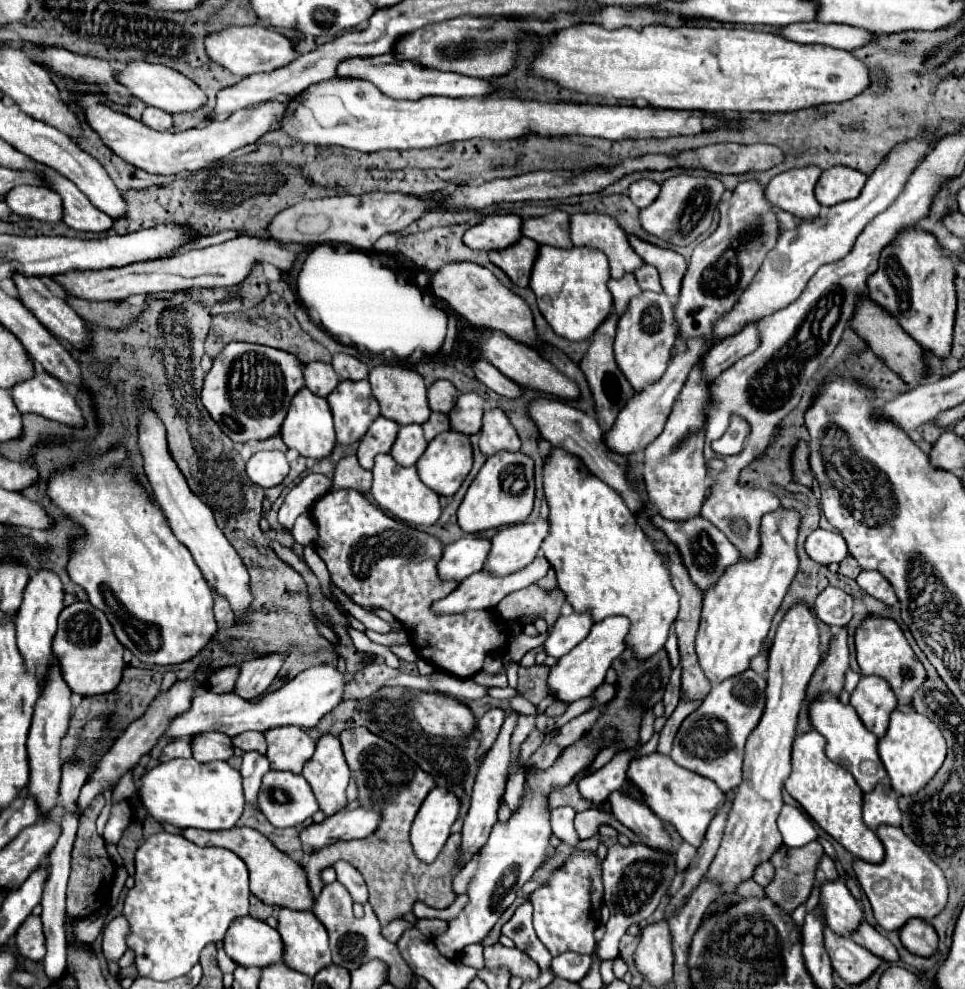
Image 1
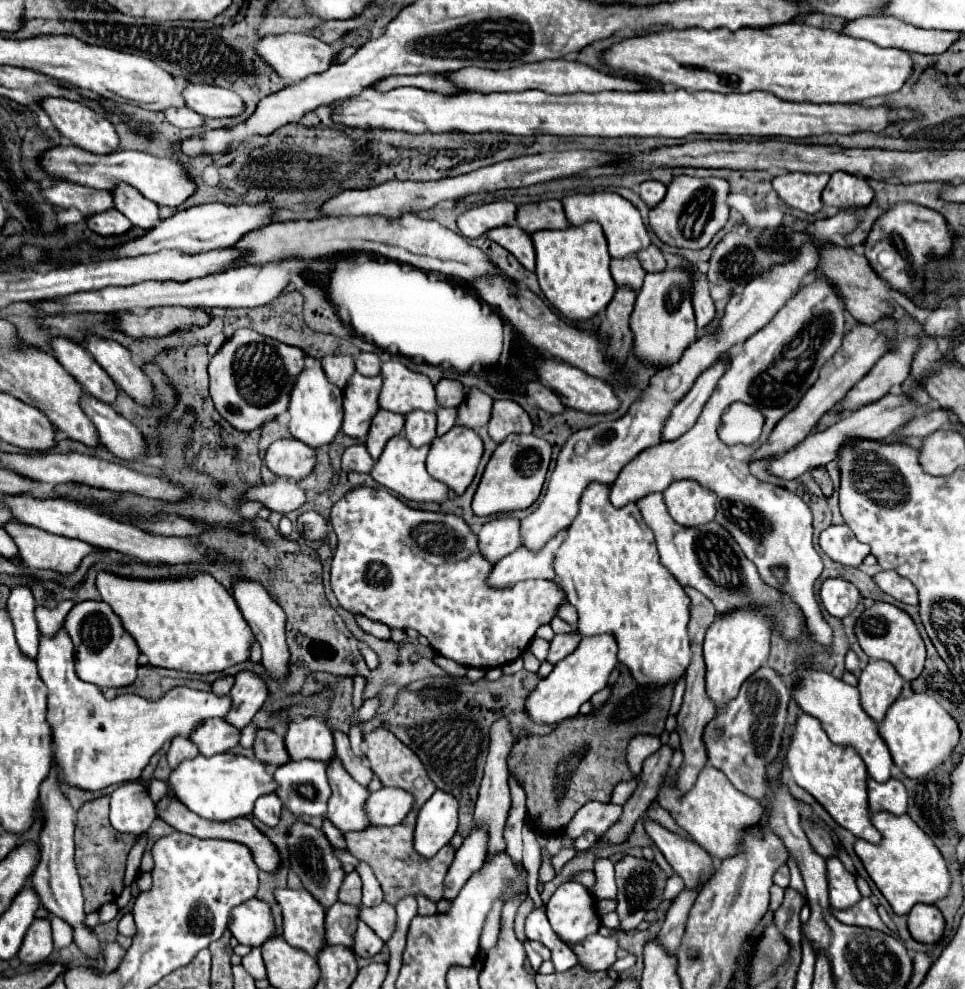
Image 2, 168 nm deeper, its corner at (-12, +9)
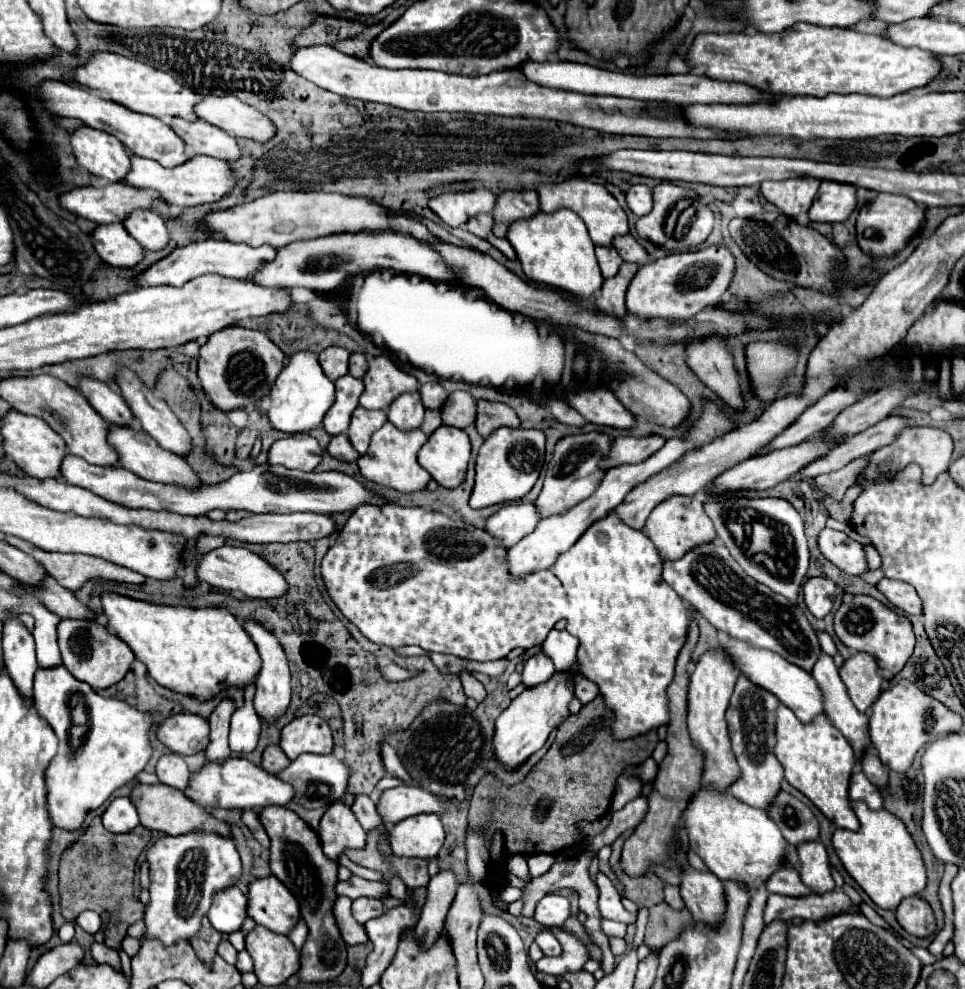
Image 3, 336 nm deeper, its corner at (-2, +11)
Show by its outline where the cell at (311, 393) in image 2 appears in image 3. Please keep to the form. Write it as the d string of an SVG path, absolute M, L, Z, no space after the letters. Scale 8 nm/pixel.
M300 352L290 356L288 364L278 374L270 390L270 408L266 412L270 424L286 434L304 434L322 424L326 410L334 402L334 384L326 378L314 352Z

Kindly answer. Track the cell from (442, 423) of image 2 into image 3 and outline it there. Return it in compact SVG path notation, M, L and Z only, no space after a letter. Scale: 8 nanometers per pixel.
M426 410L426 418L424 418L420 430L422 430L426 436L430 436L430 434L432 434L436 428L440 428L440 426L442 426L440 410Z

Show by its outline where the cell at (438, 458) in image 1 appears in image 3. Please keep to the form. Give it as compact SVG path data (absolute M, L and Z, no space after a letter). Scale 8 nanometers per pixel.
M440 426L418 452L418 462L444 488L456 488L464 482L468 460L468 434L452 426Z

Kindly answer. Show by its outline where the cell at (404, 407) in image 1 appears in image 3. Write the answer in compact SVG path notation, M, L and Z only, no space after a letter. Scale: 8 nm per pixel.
M386 356L368 358L368 372L362 382L364 392L360 396L360 406L370 410L388 410L396 396L418 390L418 380L412 374L402 372Z

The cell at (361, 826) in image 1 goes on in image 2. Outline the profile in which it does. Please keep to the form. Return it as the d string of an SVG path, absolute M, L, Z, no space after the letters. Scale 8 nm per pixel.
M380 788L378 792L370 792L370 796L364 804L364 812L368 814L368 818L374 826L396 826L396 824L400 824L400 820L404 820L404 816L410 812L410 808L412 808L412 796L400 788Z

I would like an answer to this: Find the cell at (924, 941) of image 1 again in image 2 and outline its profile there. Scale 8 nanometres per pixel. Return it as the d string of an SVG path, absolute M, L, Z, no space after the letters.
M916 904L908 914L908 930L916 942L936 944L944 934L944 916L936 906Z

